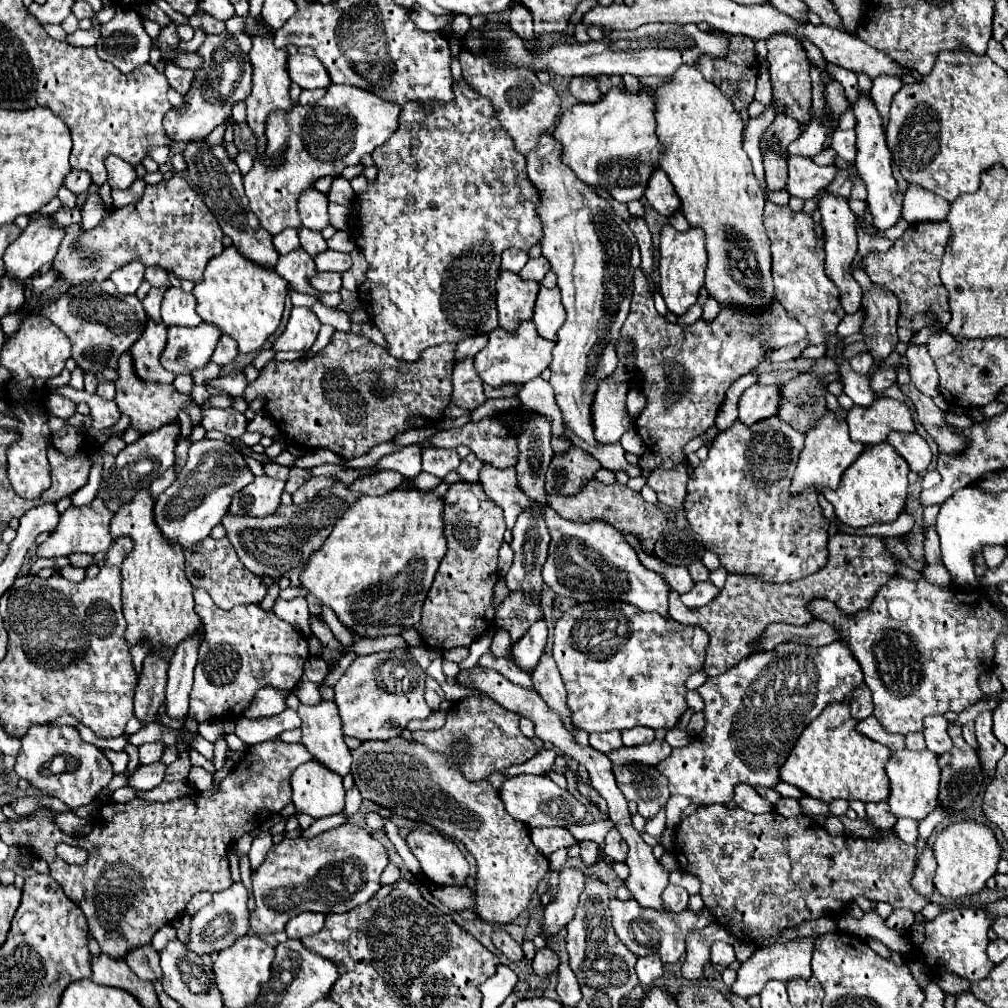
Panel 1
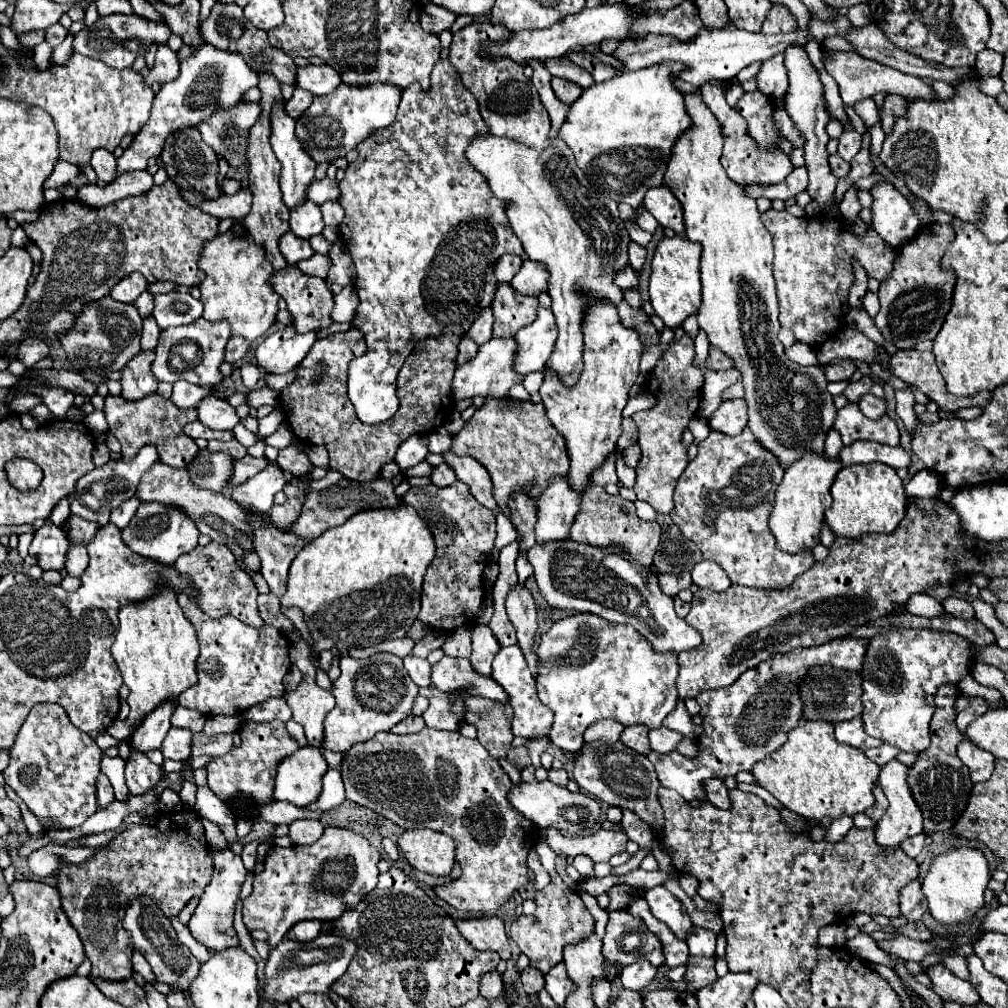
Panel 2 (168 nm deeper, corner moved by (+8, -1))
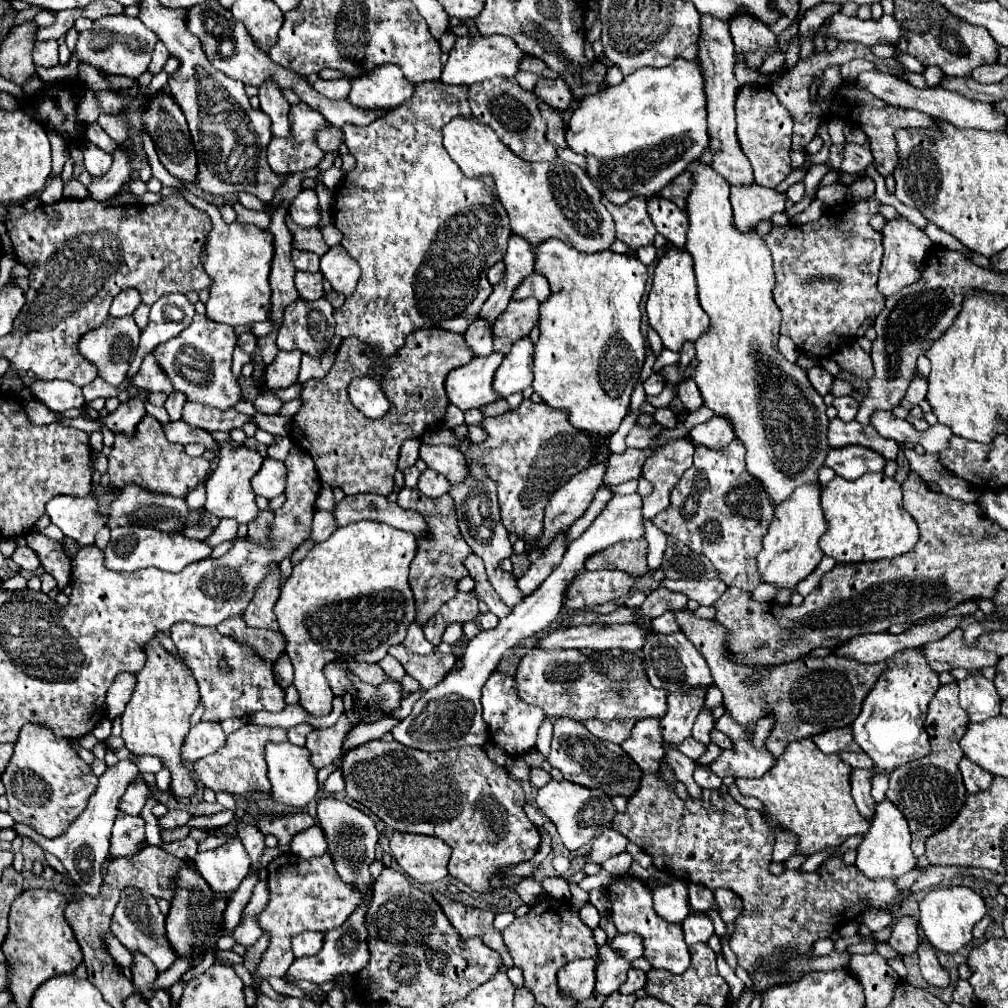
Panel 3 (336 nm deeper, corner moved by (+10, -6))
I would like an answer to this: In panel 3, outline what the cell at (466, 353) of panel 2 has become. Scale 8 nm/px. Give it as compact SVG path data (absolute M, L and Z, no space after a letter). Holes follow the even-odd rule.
M476 320L474 324L468 326L464 340L468 348L474 352L474 356L488 356L492 352L492 330L490 324L484 320Z

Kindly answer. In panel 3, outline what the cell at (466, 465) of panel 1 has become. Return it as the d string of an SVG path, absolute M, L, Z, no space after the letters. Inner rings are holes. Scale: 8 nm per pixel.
M430 468L426 472L422 472L422 476L418 480L418 490L428 498L438 498L438 496L446 494L448 488L450 488L450 482L442 474L438 474Z

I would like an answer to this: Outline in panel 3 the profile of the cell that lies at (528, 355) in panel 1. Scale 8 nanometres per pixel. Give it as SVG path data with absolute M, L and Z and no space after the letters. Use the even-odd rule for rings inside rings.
M492 352L490 356L472 358L468 364L454 368L446 376L444 384L448 400L460 410L482 408L484 404L500 400L500 396L494 392L492 382L498 366L502 364L502 358L504 356L500 352Z

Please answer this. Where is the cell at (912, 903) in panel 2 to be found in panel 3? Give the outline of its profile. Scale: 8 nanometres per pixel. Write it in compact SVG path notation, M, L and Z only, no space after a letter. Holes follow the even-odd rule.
M902 916L892 926L892 936L888 944L902 956L912 954L918 948L918 920L916 916Z

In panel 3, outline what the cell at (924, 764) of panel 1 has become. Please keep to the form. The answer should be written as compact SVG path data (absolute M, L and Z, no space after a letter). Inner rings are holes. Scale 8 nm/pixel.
M884 798L876 808L870 830L866 832L862 844L858 846L856 866L870 878L884 878L884 876L898 878L910 872L912 868L916 868L916 858L910 850L910 844L912 844L912 834L910 834L910 826L906 818L888 798Z

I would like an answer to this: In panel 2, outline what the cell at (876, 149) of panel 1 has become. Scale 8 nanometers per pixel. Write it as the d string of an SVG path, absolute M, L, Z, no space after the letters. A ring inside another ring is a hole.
M880 183L872 191L874 203L872 213L874 231L892 247L904 247L910 239L914 239L922 227L922 221L918 219L916 211L908 203L908 199L896 191L890 183Z

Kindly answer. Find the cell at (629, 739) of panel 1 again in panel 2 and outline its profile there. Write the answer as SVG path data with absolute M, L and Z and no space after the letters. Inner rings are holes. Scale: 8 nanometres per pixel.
M628 725L622 731L620 741L630 749L648 755L650 753L648 751L648 731L650 731L650 727L644 727L644 725Z

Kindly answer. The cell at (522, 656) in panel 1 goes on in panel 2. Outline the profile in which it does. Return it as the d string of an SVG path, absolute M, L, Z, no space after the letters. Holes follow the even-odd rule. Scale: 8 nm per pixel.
M518 645L512 647L502 647L500 653L494 657L494 665L492 665L492 675L490 675L496 683L500 683L500 687L504 687L504 693L508 695L508 703L514 709L514 717L512 717L512 733L520 735L524 739L532 739L532 737L546 737L550 727L552 727L552 711L548 711L548 707L544 707L536 695L536 685L534 685L534 677L528 671L524 653L520 651Z

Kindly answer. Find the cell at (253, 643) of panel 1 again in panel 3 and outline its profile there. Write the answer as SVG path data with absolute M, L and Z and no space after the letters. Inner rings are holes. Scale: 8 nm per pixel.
M176 622L170 628L170 638L176 644L178 654L192 668L198 680L204 704L202 720L220 722L234 716L252 716L260 710L280 712L286 706L284 690L274 678L274 664L270 660L264 660L248 644L234 640L232 636L224 636L212 626L196 626L190 622ZM222 664L226 664L226 670L222 668Z

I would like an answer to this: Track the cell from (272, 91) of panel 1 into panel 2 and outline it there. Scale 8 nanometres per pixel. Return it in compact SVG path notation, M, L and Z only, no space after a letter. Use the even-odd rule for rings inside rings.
M258 73L258 77L260 77L258 87L262 91L262 101L260 101L262 115L252 125L250 139L248 139L248 159L250 159L248 189L252 191L254 201L252 201L250 213L242 221L242 227L246 229L246 233L258 245L264 245L266 259L274 265L274 269L282 271L284 267L288 267L288 263L286 263L284 255L280 255L278 241L280 241L280 235L286 235L290 231L290 227L288 227L288 207L284 207L284 201L282 201L282 195L280 195L280 183L278 183L278 179L280 179L280 161L276 159L276 155L270 147L270 109L272 109L272 103L282 101L282 95L280 95L280 83L278 83L278 79L274 79L274 75Z

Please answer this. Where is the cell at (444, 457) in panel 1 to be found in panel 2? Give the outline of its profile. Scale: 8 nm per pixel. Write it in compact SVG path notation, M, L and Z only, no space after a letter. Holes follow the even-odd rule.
M422 461L422 463L406 469L404 471L404 477L428 477L430 471L432 471L432 465L428 465L426 461Z

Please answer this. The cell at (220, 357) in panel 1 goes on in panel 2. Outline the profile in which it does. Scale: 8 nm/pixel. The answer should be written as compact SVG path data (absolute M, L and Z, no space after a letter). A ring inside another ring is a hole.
M230 337L228 347L226 347L226 361L228 361L228 363L236 363L236 361L240 361L250 349L252 349L252 343L244 343L244 339L240 339L240 337Z

